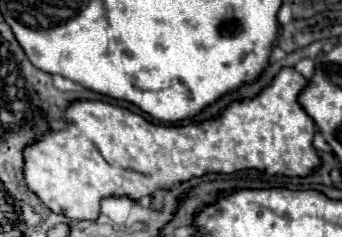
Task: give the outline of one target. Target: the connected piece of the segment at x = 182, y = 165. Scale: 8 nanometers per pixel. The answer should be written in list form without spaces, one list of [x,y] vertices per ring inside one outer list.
[[[282,68],[258,96],[234,100],[216,118],[186,126],[154,124],[140,114],[102,100],[74,100],[66,108],[64,130],[44,132],[36,142],[22,150],[24,182],[28,190],[32,190],[52,212],[64,214],[72,220],[94,220],[100,214],[100,198],[124,194],[140,200],[156,190],[172,188],[172,184],[180,184],[206,172],[236,172],[256,168],[266,174],[306,176],[318,166],[320,158],[312,146],[314,120],[296,100],[304,86],[306,78],[300,72],[294,68]]]

